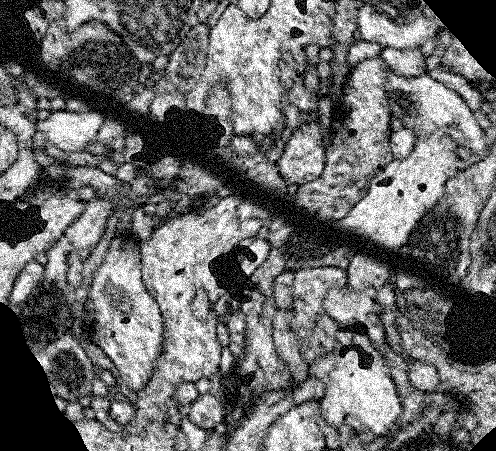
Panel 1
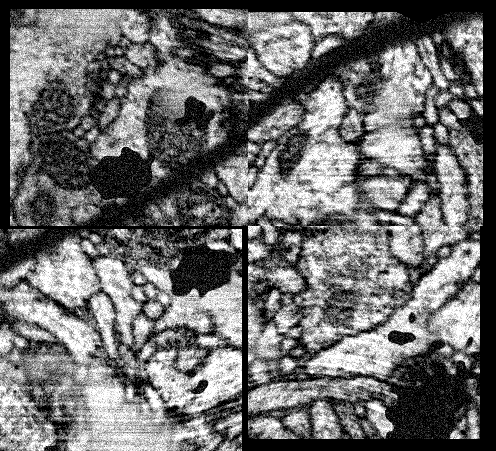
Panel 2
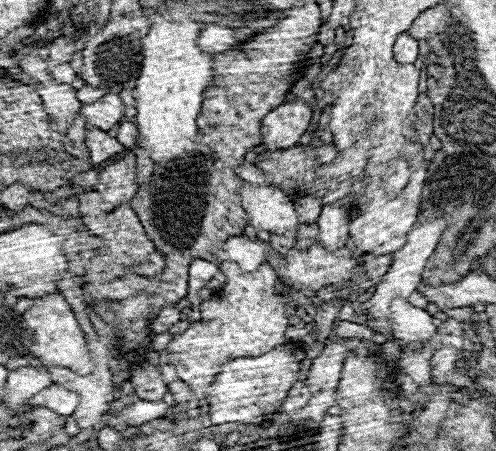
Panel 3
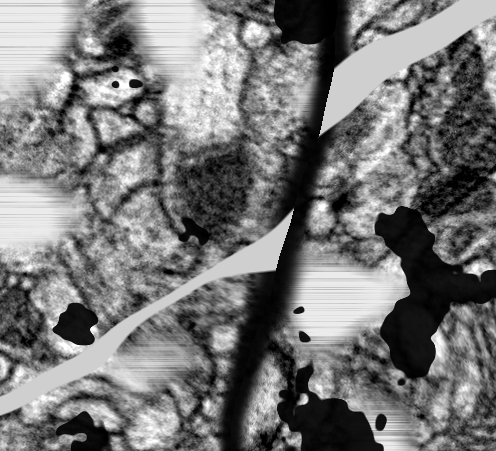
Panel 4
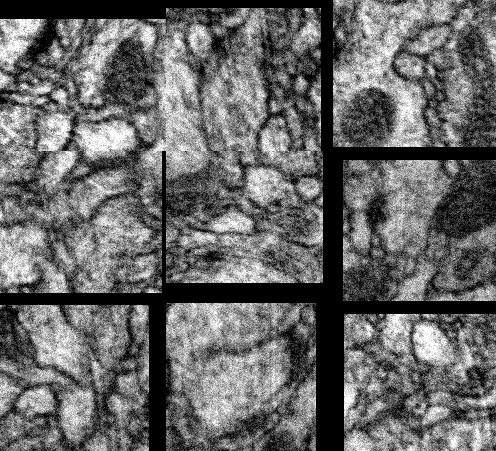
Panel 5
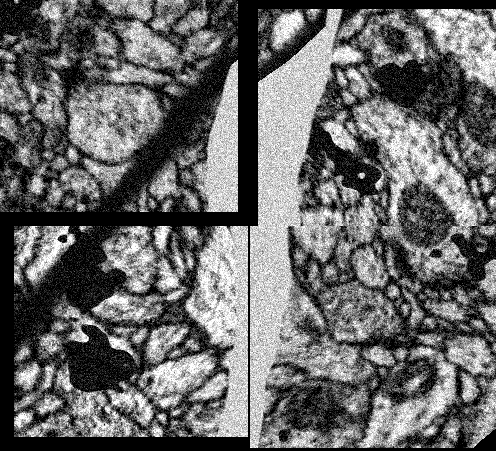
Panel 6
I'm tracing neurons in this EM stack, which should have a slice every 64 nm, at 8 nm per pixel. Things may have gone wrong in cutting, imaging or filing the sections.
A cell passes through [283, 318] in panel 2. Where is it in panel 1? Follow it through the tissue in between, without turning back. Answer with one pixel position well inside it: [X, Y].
[236, 320]

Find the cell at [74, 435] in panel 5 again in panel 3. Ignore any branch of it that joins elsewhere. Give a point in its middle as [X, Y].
[96, 391]

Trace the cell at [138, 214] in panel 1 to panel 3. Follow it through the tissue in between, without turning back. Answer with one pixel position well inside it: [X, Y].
[294, 334]

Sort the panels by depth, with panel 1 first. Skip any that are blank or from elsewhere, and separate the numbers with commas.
1, 3, 4, 5, 6, 2

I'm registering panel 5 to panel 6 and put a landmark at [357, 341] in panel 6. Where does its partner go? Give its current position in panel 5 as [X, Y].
[204, 86]

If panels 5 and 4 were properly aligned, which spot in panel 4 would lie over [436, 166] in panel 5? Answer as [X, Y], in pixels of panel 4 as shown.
[405, 160]

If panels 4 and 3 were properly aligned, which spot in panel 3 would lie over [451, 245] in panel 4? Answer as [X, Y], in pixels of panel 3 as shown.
[449, 255]

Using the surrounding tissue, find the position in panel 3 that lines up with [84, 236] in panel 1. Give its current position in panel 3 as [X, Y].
[324, 370]

